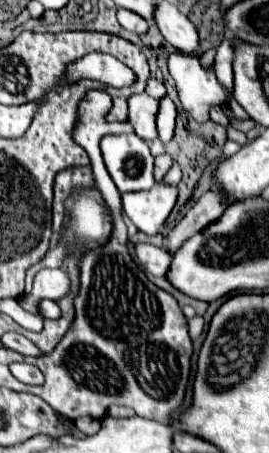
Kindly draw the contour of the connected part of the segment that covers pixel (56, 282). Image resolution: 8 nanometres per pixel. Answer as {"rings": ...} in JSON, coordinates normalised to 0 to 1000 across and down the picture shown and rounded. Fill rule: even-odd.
{"rings":[[[149,594],[126,611],[119,647],[104,647],[74,673],[112,691],[141,695],[134,673],[149,660],[216,664],[230,660],[230,647],[253,647],[253,642],[260,642],[260,611],[238,594]]]}

